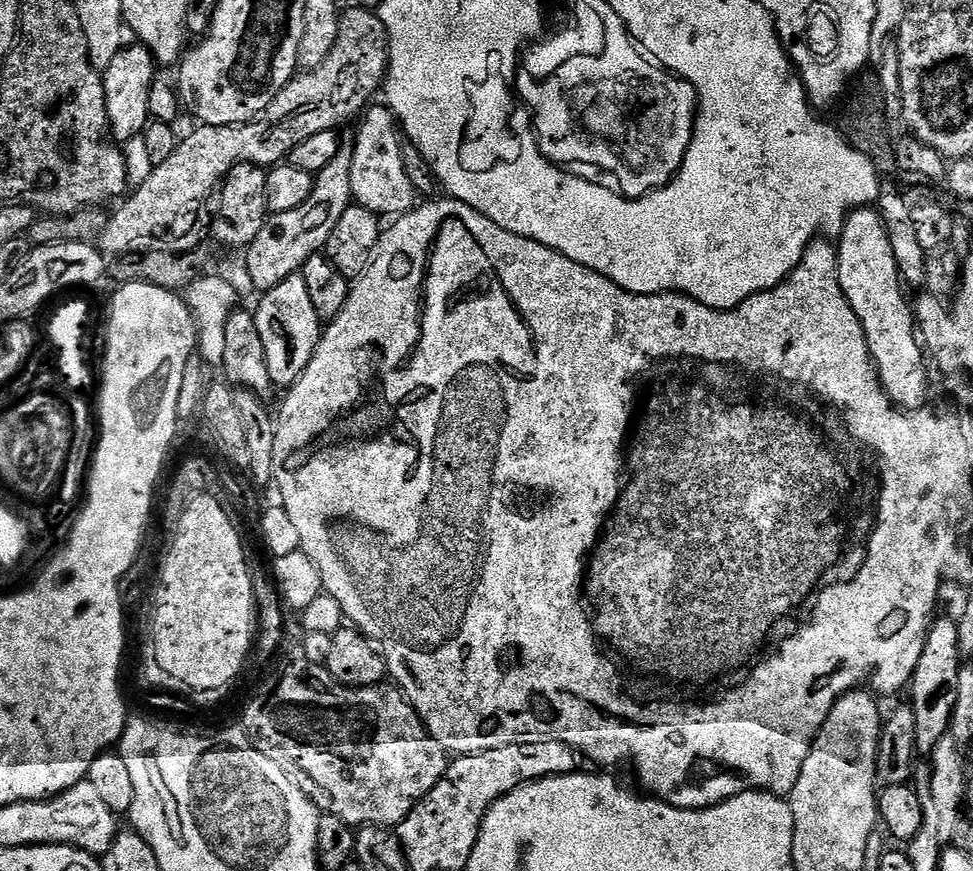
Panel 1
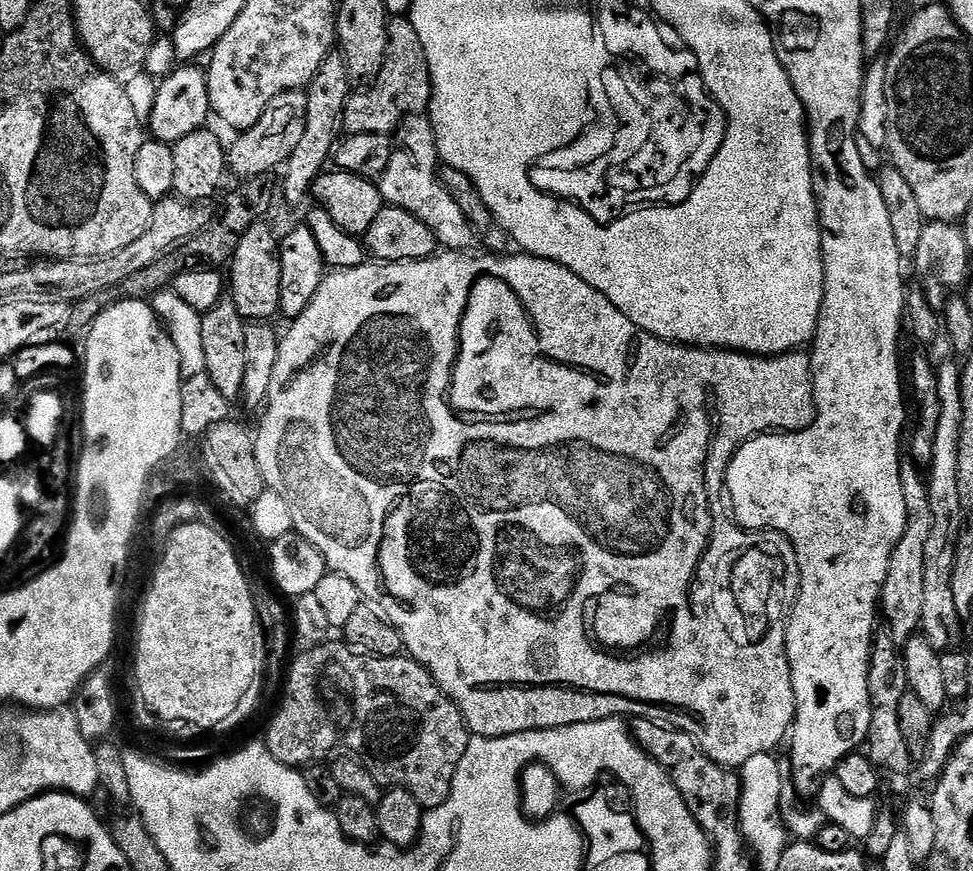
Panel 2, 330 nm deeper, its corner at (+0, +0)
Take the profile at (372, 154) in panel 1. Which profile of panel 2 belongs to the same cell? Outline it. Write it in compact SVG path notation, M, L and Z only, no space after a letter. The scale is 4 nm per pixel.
M427 115L408 116L394 133L389 165L378 179L381 198L385 205L406 210L414 214L414 218L426 222L436 236L437 245L453 252L464 252L471 249L468 247L475 242L476 236L459 202L440 185L436 164L438 153L431 119Z

